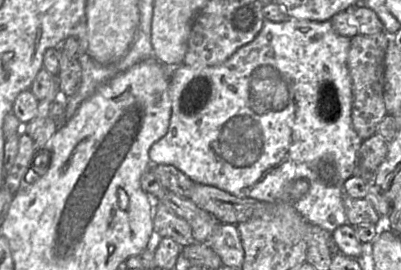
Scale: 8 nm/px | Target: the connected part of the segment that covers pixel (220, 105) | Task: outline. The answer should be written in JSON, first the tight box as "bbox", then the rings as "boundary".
{"bbox":[149,18,362,233],"boundary":[[[288,18],[283,22],[264,19],[262,29],[251,42],[241,46],[226,61],[217,66],[184,65],[172,68],[170,80],[171,118],[164,137],[155,142],[149,150],[152,165],[172,165],[195,183],[210,185],[236,197],[253,198],[259,201],[278,202],[287,200],[287,185],[296,179],[309,182],[307,194],[294,203],[297,212],[310,223],[332,233],[348,223],[342,201],[343,185],[358,171],[358,153],[362,139],[352,124],[352,81],[347,65],[351,38],[337,34],[330,21],[316,22]]]}

